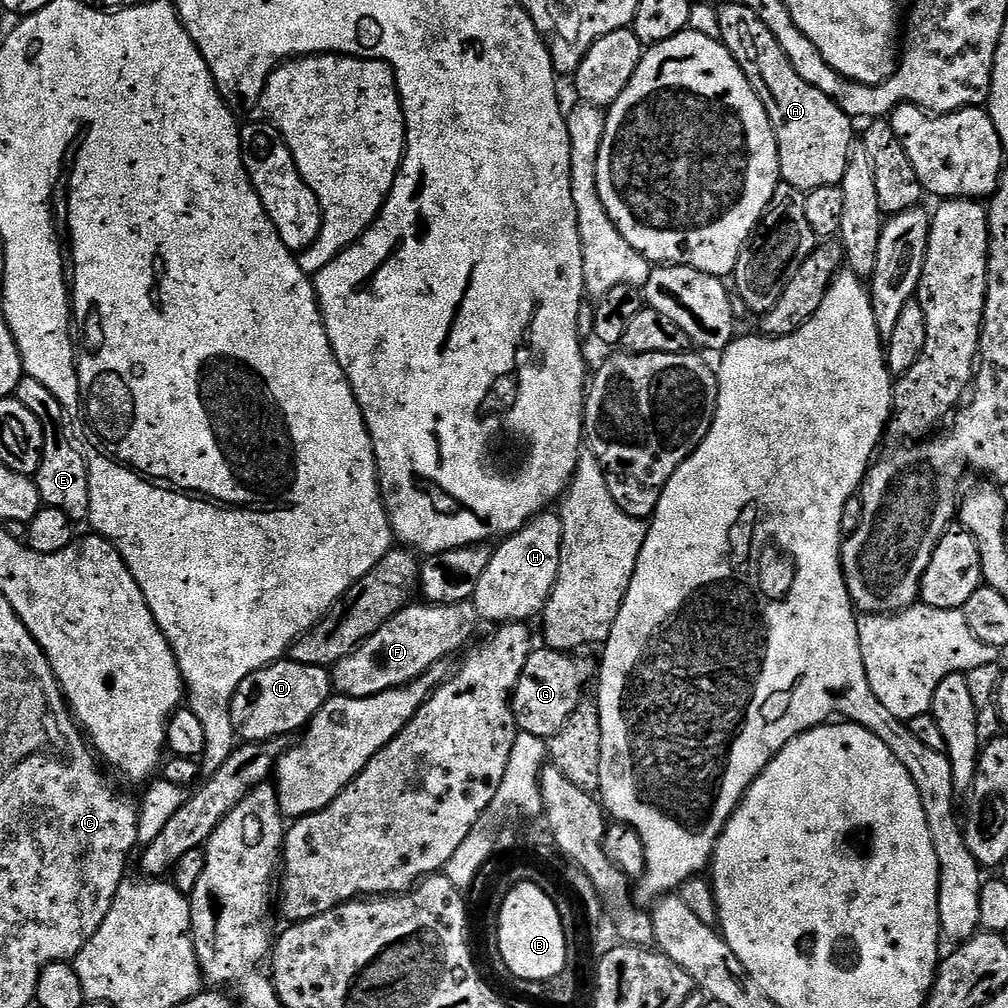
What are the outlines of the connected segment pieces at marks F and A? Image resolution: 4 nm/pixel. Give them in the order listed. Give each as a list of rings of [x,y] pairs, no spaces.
[[[463,600],[457,604],[416,603],[409,603],[398,614],[394,614],[394,618],[390,618],[390,622],[382,626],[382,630],[370,634],[370,638],[366,638],[353,652],[346,654],[346,658],[332,665],[330,669],[332,686],[339,695],[350,698],[370,698],[391,688],[401,688],[403,684],[409,684],[410,681],[417,680],[422,674],[437,667],[444,662],[440,660],[454,655],[460,647],[463,649],[469,643],[467,640],[475,634],[478,617],[471,600]]]
[[[728,2],[719,5],[717,16],[721,26],[720,43],[736,59],[770,118],[778,146],[781,181],[805,194],[822,186],[841,185],[854,143],[852,117],[790,66],[790,58],[786,58],[778,38],[770,34],[770,26],[750,6]]]

